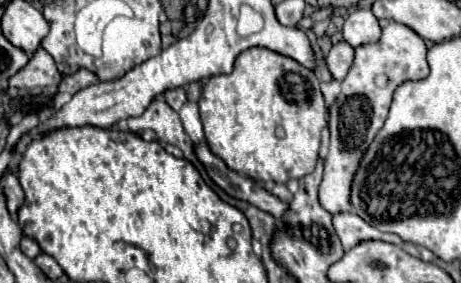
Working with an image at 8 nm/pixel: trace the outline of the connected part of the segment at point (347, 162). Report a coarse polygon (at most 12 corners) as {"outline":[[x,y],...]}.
{"outline":[[396,21],[356,49],[328,121],[320,203],[350,185],[394,89],[424,79],[424,39]]}

